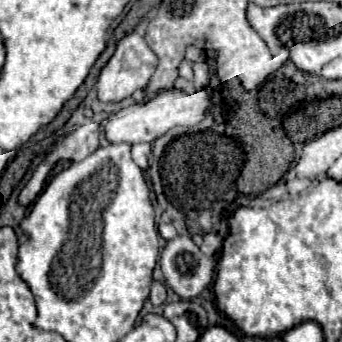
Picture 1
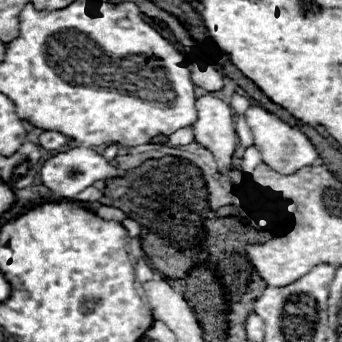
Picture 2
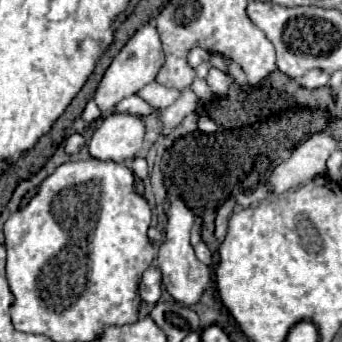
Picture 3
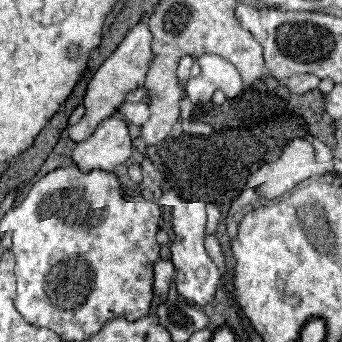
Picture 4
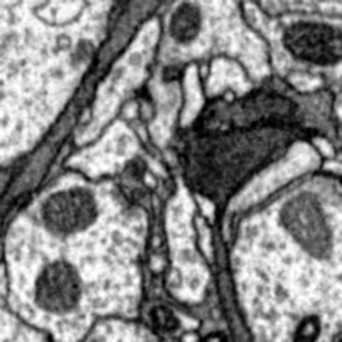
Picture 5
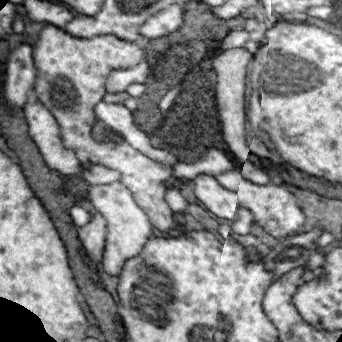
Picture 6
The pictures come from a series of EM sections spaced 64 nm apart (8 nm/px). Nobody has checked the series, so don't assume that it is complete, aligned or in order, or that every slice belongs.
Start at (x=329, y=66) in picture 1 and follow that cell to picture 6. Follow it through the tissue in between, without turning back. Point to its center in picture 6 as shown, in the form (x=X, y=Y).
(x=169, y=21)

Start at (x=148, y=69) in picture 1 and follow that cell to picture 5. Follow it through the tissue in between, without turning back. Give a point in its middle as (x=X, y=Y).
(x=126, y=77)

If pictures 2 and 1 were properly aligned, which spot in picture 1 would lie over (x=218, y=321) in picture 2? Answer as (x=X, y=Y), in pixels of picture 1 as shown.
(x=325, y=109)

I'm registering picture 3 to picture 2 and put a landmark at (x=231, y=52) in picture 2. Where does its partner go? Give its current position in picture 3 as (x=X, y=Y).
(x=48, y=120)

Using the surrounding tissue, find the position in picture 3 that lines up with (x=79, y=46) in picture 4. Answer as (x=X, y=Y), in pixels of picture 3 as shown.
(x=88, y=44)

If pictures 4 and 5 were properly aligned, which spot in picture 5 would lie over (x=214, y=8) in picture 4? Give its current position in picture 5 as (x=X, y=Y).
(x=223, y=6)

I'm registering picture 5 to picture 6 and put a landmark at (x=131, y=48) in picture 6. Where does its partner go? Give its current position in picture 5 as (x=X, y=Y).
(x=262, y=69)

